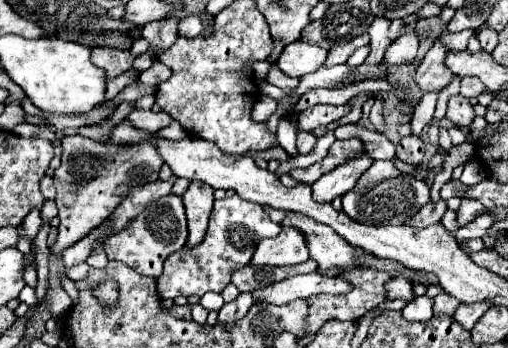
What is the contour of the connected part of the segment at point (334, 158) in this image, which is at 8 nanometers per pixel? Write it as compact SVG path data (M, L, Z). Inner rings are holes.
M359 139L335 141L335 143L331 145L329 153L325 155L325 159L321 159L319 163L315 163L315 165L307 167L309 177L305 177L303 181L305 181L305 183L313 183L313 181L317 181L321 175L325 175L325 173L327 173L327 171L331 171L333 167L341 165L345 159L359 155L359 153L361 153L361 149L363 149L363 143L361 143Z

